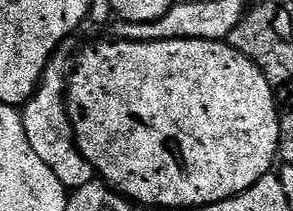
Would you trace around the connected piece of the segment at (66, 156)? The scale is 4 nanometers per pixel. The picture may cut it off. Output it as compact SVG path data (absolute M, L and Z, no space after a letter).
M61 48L56 51L55 54L52 55L51 60L46 64L46 68L44 69L44 74L40 77L40 83L38 84L38 88L34 92L34 96L30 99L30 101L25 102L22 107L22 113L24 115L24 127L26 128L26 140L30 140L30 148L34 148L34 152L38 155L42 160L42 164L46 164L46 168L50 168L50 172L54 172L54 176L58 176L58 180L62 180L62 184L64 185L65 190L71 192L73 190L77 190L78 188L82 188L86 184L90 184L94 180L94 171L92 169L91 164L84 159L82 156L82 152L76 146L76 137L74 136L74 132L72 131L72 125L70 124L70 116L68 115L68 99L66 97L68 92L68 78L72 74L73 63L70 61L70 54L68 58L67 49Z

